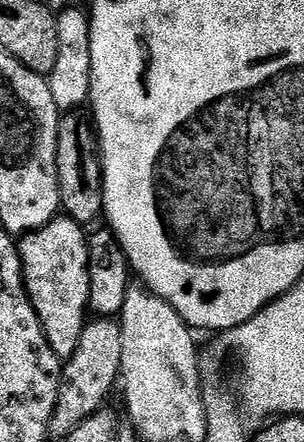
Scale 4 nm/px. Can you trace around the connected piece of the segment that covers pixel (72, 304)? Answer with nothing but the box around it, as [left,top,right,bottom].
[18,215,90,359]

